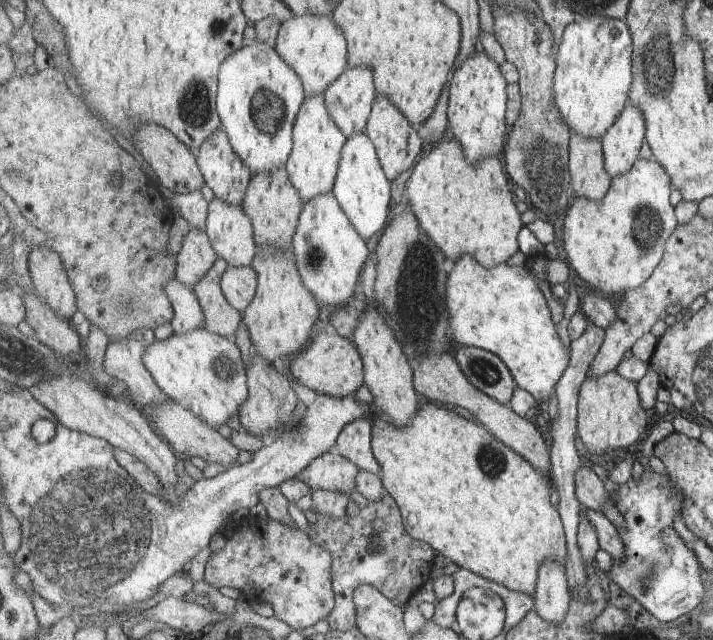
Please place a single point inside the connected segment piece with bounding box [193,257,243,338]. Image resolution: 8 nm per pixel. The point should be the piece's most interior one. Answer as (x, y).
(221, 317)

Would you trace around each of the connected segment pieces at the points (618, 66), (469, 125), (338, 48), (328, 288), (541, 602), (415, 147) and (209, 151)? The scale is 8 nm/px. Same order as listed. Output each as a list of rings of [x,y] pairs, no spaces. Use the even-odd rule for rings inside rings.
[[[586,14],[567,26],[558,50],[554,93],[574,133],[601,139],[616,123],[633,90],[634,49],[633,28],[627,18]]]
[[[485,50],[475,52],[453,74],[453,82],[450,88],[449,122],[455,138],[462,144],[466,157],[476,163],[487,157],[503,155],[509,134],[508,112],[508,80],[502,73],[502,67],[494,61]]]
[[[310,14],[282,23],[275,48],[300,74],[306,96],[325,93],[349,67],[348,40],[342,26],[331,15]]]
[[[334,191],[317,195],[306,202],[293,249],[304,283],[323,305],[335,308],[347,306],[351,296],[360,294],[359,275],[369,258],[369,247],[353,226]]]
[[[555,559],[542,562],[537,572],[538,581],[534,592],[537,612],[549,622],[563,622],[570,609],[570,590],[566,565]]]
[[[387,95],[377,96],[365,130],[376,144],[381,164],[390,180],[395,180],[399,174],[416,165],[415,162],[423,150],[424,140],[418,126],[413,124]]]
[[[223,127],[217,129],[198,148],[198,152],[197,160],[206,178],[205,184],[213,190],[215,197],[234,205],[242,205],[253,174],[250,166],[236,153],[227,131]]]

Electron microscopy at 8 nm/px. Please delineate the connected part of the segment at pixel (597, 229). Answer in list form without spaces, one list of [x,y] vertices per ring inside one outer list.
[[[651,157],[640,158],[629,172],[613,178],[608,193],[601,200],[576,197],[566,210],[563,236],[567,261],[578,276],[593,288],[608,294],[609,298],[641,286],[660,264],[667,241],[680,225],[672,202],[674,189],[668,170]]]

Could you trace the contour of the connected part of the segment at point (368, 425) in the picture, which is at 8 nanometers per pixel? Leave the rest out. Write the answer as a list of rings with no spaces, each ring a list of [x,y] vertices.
[[[365,416],[350,422],[341,431],[336,446],[339,452],[352,460],[360,470],[382,474],[381,463],[372,447],[372,417]]]

